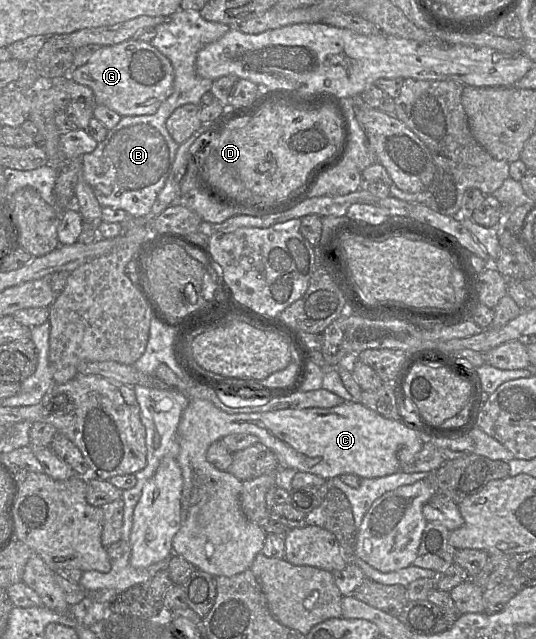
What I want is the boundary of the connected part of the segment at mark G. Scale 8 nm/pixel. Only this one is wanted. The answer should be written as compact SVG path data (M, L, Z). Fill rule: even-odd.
M131 38L114 45L102 46L80 67L73 67L69 76L92 89L95 104L104 105L121 116L152 115L173 91L174 69L170 60L150 42Z

